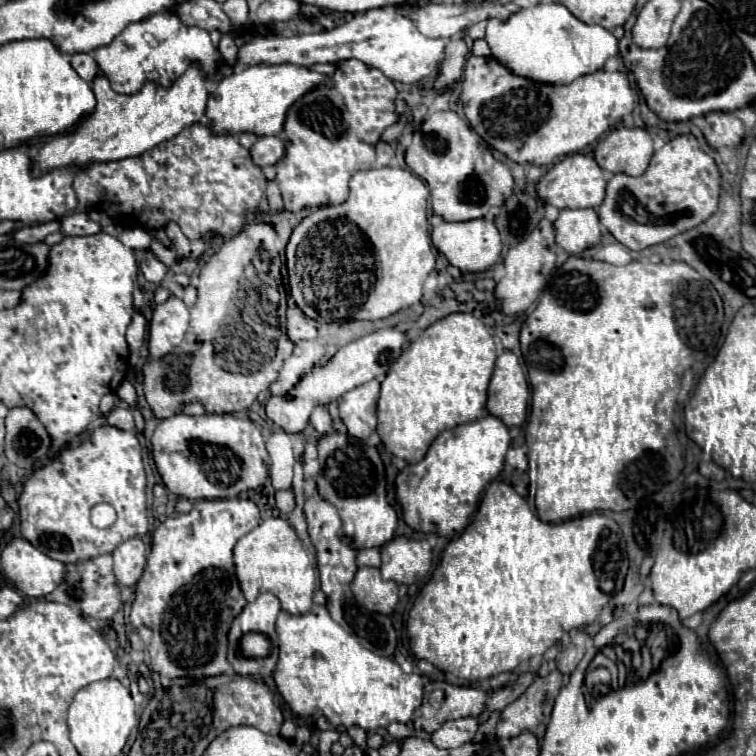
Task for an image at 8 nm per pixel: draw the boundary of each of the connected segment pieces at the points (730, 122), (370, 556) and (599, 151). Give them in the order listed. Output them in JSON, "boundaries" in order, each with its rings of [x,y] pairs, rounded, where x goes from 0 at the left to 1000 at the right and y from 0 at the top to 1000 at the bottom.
{"boundaries":[[[[944,147],[934,152],[934,160],[937,165],[929,173],[942,194],[968,194],[981,189],[984,163],[971,149]]],[[[489,724],[489,726],[474,726],[471,731],[474,747],[489,747],[489,750],[503,750],[503,726]]],[[[820,168],[804,176],[788,194],[786,205],[796,224],[807,229],[825,226],[831,231],[849,231],[865,200],[862,176],[849,168]]]]}

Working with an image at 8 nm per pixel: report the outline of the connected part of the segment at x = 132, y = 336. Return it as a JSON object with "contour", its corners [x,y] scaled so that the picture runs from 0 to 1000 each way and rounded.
{"contour":[[[177,417],[175,427],[172,427],[169,438],[167,438],[167,451],[169,451],[169,456],[172,456],[177,464],[183,464],[190,455],[193,443],[194,430],[192,419],[188,419],[188,417]]]}

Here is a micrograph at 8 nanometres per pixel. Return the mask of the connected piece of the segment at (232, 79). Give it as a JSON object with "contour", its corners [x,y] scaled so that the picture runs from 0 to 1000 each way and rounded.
{"contour":[[[368,83],[368,86],[328,86],[325,91],[315,91],[307,99],[296,102],[288,112],[288,118],[278,126],[275,131],[275,155],[283,163],[283,171],[294,173],[294,176],[315,176],[315,173],[331,173],[339,176],[341,181],[349,179],[368,179],[376,171],[376,160],[378,160],[378,149],[381,142],[397,128],[402,126],[407,118],[418,115],[418,112],[429,112],[434,107],[434,99],[423,99],[402,86],[394,83]]]}

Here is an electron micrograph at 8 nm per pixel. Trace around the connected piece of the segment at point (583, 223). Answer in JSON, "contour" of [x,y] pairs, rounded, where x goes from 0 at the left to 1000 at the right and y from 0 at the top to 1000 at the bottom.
{"contour":[[[743,276],[735,292],[738,324],[754,335],[767,337],[772,329],[794,321],[796,295],[788,276]]]}

